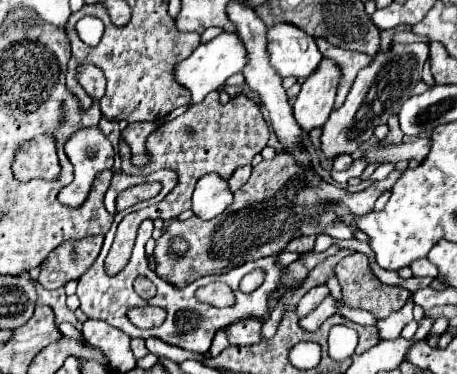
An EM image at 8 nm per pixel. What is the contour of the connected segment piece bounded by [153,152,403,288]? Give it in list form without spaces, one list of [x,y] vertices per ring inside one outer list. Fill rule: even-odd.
[[[281,152],[273,160],[263,160],[253,168],[249,182],[233,194],[233,204],[217,218],[207,222],[197,216],[191,216],[185,222],[173,220],[163,230],[163,236],[157,240],[157,246],[153,250],[155,274],[159,278],[165,278],[165,282],[183,288],[207,274],[225,274],[249,260],[277,254],[285,250],[289,240],[303,234],[321,234],[323,228],[335,224],[335,202],[347,206],[355,216],[371,212],[375,200],[385,190],[391,190],[401,174],[401,170],[393,170],[385,180],[374,182],[371,188],[359,194],[349,194],[337,184],[327,184],[317,174],[303,170],[287,152]],[[175,236],[185,238],[191,244],[189,252],[179,260],[171,258],[171,254],[165,252],[169,248],[169,240]]]

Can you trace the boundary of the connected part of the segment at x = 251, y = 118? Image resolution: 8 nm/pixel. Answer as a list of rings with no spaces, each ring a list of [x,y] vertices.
[[[220,91],[211,92],[201,104],[191,106],[179,118],[165,122],[161,128],[157,128],[147,138],[147,152],[149,152],[151,160],[145,166],[133,166],[131,148],[123,140],[119,142],[119,154],[123,160],[125,174],[149,174],[149,172],[155,172],[161,168],[171,168],[171,170],[179,172],[179,184],[177,184],[177,188],[173,188],[173,192],[161,204],[131,212],[119,222],[113,246],[105,258],[105,272],[109,276],[115,276],[127,264],[131,250],[133,250],[135,236],[137,236],[137,228],[144,220],[158,218],[173,220],[173,218],[177,218],[183,210],[191,208],[191,194],[193,194],[195,184],[199,182],[201,176],[217,172],[217,174],[221,174],[223,180],[229,180],[239,166],[251,164],[253,156],[265,148],[265,144],[269,140],[269,126],[263,120],[261,110],[255,106],[255,102],[251,102],[244,95],[238,95],[231,98],[229,104],[221,106],[219,96]]]

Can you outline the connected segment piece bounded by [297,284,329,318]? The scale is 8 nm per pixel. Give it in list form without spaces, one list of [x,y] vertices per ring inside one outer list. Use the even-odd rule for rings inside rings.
[[[323,284],[323,286],[315,286],[315,288],[311,288],[303,298],[301,298],[301,302],[299,302],[299,308],[297,308],[297,316],[299,318],[303,318],[305,314],[309,314],[309,312],[313,312],[321,302],[323,302],[323,298],[329,294],[329,288],[327,288],[327,284]]]

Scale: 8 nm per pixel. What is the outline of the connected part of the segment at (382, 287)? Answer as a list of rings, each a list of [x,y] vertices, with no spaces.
[[[359,252],[345,256],[345,258],[337,264],[335,274],[337,274],[337,280],[339,280],[339,284],[341,284],[345,304],[347,304],[347,306],[353,306],[353,308],[363,308],[363,310],[371,312],[375,318],[387,318],[389,314],[401,310],[401,308],[407,304],[409,296],[411,296],[411,292],[405,290],[405,288],[387,286],[387,284],[379,282],[379,280],[373,276],[371,268],[369,268],[367,256],[365,256],[365,254],[359,254]]]

